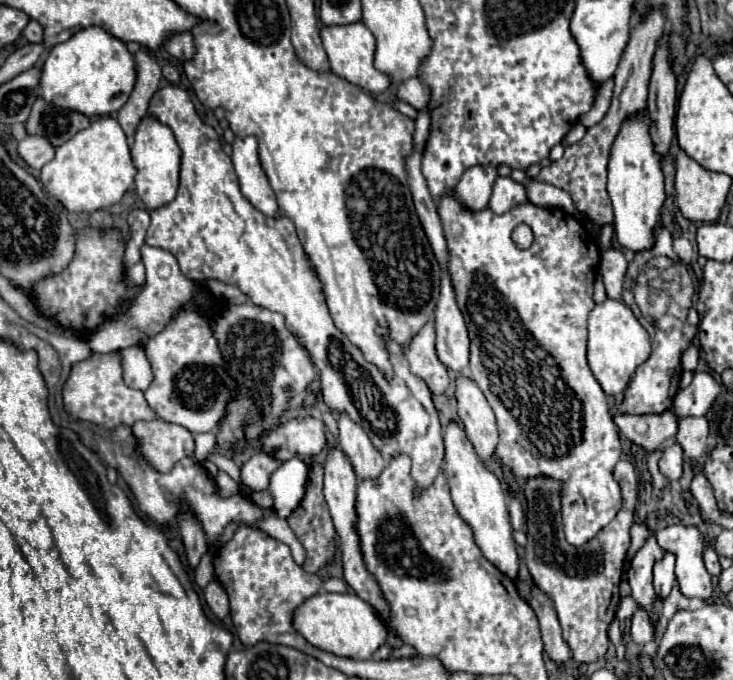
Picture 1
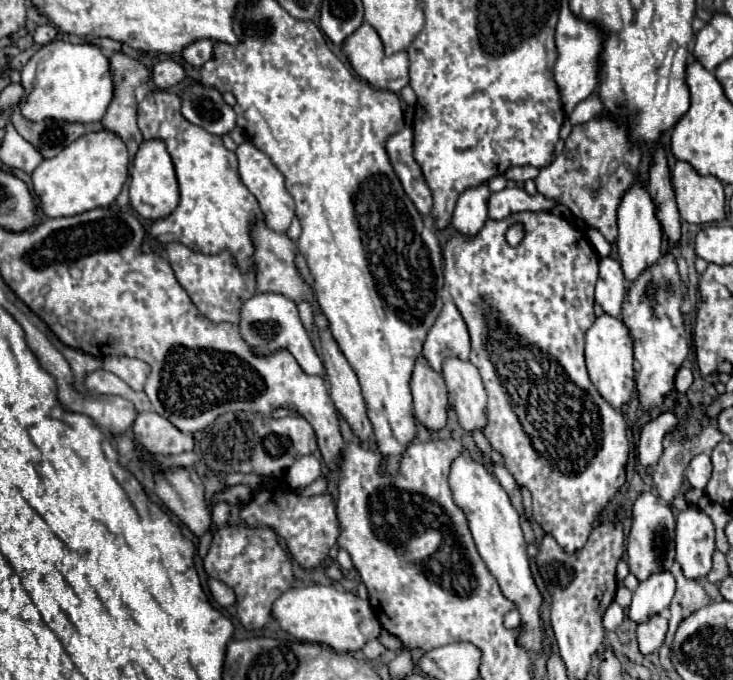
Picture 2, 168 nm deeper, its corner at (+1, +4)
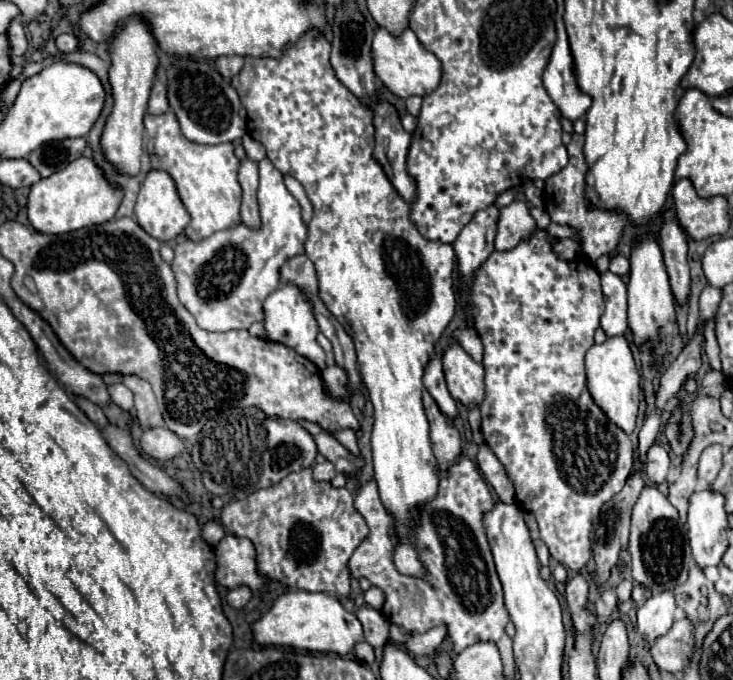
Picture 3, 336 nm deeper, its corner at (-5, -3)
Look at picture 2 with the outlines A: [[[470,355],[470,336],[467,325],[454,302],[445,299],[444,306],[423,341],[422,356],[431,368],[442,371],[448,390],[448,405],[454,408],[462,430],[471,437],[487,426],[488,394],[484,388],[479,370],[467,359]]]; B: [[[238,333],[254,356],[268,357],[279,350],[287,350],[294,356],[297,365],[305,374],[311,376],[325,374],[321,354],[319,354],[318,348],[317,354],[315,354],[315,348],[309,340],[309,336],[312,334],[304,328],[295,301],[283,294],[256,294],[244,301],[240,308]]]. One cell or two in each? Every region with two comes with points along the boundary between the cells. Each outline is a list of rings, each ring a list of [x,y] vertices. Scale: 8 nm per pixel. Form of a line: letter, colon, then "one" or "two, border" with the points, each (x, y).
A: two, border (465, 359), (459, 356), (451, 356), (443, 363), (442, 370)
B: one

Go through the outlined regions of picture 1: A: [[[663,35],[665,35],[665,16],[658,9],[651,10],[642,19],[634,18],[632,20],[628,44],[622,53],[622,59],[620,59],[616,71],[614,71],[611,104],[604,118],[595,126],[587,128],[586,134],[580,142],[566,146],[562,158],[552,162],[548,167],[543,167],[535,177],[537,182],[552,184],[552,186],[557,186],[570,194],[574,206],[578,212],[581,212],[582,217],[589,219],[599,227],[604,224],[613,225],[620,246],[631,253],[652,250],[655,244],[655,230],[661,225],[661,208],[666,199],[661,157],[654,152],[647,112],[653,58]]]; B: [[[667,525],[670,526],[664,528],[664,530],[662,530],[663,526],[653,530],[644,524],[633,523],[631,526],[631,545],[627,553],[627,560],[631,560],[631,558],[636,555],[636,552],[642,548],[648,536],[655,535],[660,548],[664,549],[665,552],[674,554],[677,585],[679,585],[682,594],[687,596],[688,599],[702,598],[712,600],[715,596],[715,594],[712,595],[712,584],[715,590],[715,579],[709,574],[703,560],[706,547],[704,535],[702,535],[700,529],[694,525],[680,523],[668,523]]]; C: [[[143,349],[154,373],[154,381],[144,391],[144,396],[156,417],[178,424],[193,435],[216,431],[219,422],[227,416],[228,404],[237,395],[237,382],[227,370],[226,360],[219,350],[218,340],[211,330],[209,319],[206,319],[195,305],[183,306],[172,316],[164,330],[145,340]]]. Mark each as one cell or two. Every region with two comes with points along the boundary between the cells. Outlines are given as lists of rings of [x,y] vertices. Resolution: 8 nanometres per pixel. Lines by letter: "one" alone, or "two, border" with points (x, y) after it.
A: two, border (646, 111), (632, 115), (622, 123), (610, 150), (606, 190), (611, 203), (613, 224)
B: one
C: one

